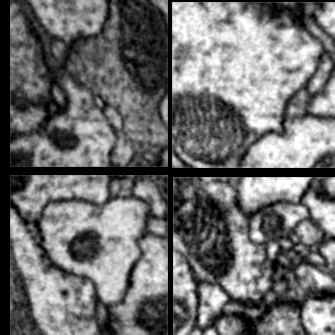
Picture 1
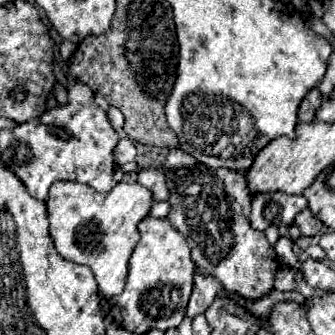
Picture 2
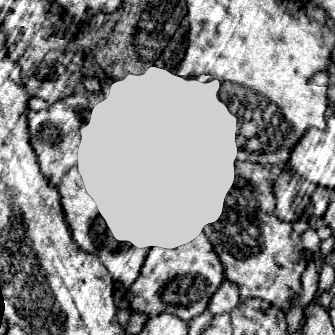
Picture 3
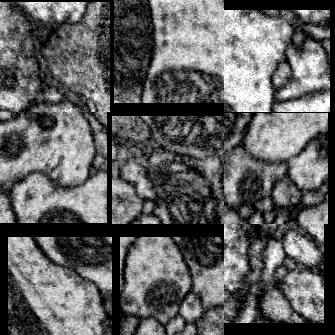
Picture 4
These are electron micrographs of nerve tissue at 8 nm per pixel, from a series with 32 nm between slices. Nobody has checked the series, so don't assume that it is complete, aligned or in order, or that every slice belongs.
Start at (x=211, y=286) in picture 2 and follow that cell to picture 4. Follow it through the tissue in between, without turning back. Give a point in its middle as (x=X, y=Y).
(x=191, y=309)

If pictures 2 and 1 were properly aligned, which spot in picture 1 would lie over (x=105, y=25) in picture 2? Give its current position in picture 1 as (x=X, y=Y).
(x=98, y=28)

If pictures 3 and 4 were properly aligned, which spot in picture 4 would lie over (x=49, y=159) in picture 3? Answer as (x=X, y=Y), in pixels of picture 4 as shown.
(x=5, y=170)

